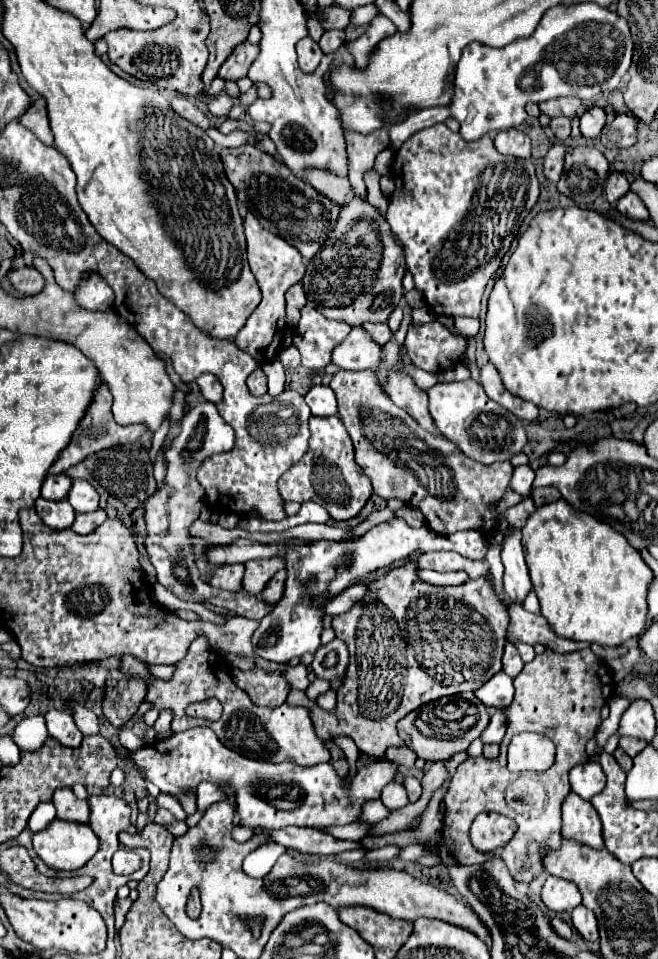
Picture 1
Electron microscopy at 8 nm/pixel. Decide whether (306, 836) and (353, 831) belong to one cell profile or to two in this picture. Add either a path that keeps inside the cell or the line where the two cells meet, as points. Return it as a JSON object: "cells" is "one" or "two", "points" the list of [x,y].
{"cells":"two","points":[[321,829],[322,831],[331,833],[333,836],[336,836],[338,839],[341,840],[359,841]]}

